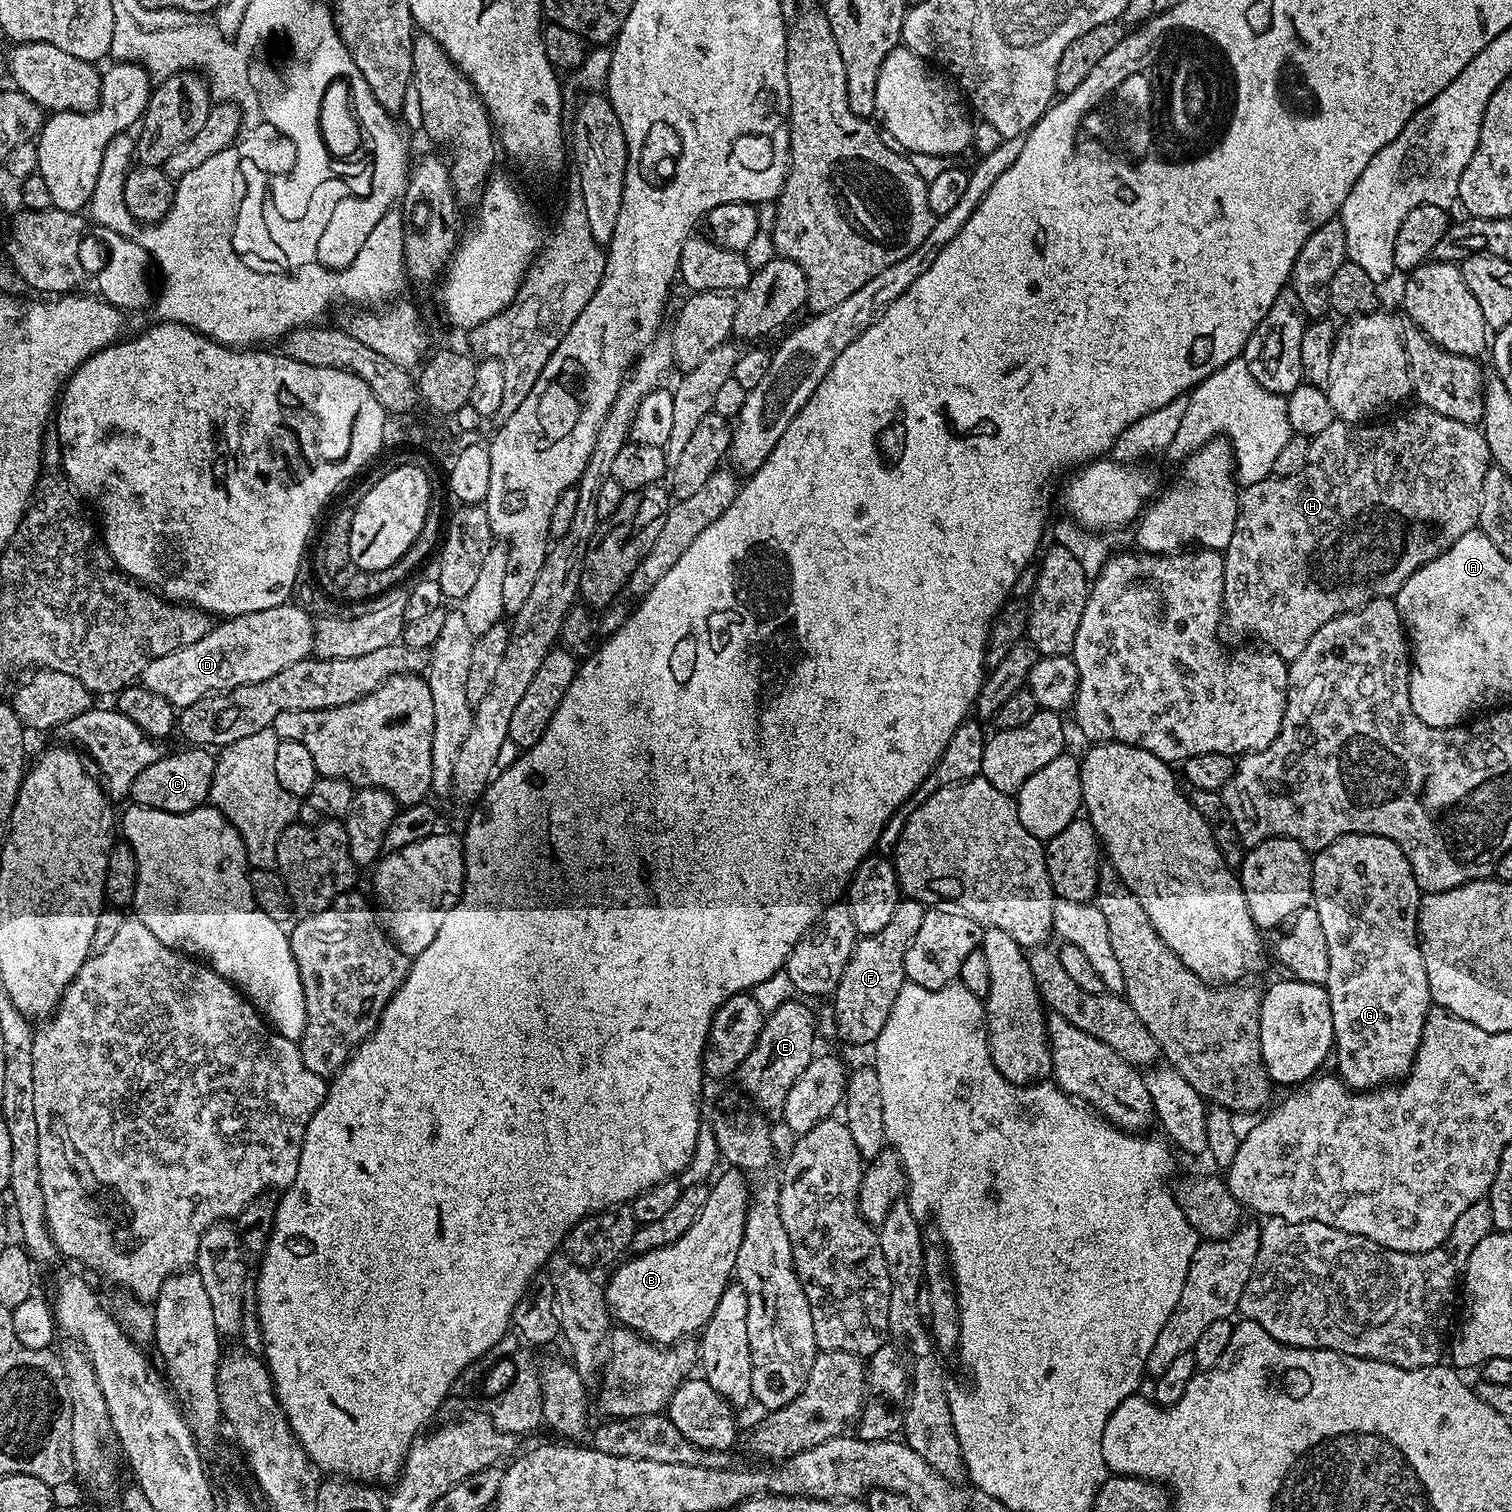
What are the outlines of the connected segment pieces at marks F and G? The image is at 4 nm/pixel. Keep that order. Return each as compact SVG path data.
M902 898L898 902L898 910L894 910L890 918L890 926L878 930L878 934L857 939L856 948L852 951L850 962L846 962L846 970L834 993L837 1037L840 1040L844 1039L848 1044L871 1045L878 1034L882 1034L882 1026L886 1026L886 1018L890 1018L894 998L898 998L898 990L902 990L906 983L906 950L914 934L918 934L918 926L922 926L925 911L922 902Z
M1350 834L1330 842L1330 846L1319 849L1311 857L1312 861L1312 902L1311 907L1318 910L1318 919L1322 921L1322 931L1326 933L1326 946L1330 954L1330 974L1328 975L1328 997L1330 998L1330 1014L1334 1022L1334 1060L1341 1080L1353 1090L1371 1090L1399 1082L1412 1069L1412 1059L1422 1038L1422 1030L1426 1026L1429 1008L1433 1007L1430 994L1430 982L1426 978L1426 962L1422 962L1420 949L1420 932L1418 931L1418 914L1420 913L1420 897L1422 895L1418 882L1414 878L1414 870L1406 858L1406 854L1390 838L1371 836L1370 834Z

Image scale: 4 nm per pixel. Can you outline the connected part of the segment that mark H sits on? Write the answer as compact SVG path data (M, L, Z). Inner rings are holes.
M1415 406L1409 412L1393 418L1389 424L1384 422L1365 422L1348 424L1344 420L1333 419L1322 434L1311 437L1310 458L1298 474L1278 476L1255 482L1239 493L1240 512L1236 515L1234 534L1228 547L1223 549L1224 558L1224 614L1223 623L1238 635L1257 636L1263 647L1269 652L1276 652L1282 659L1292 661L1306 650L1306 642L1314 633L1326 626L1334 617L1366 606L1379 596L1395 597L1400 587L1426 562L1438 558L1451 544L1458 542L1462 534L1473 531L1480 523L1480 499L1482 498L1482 478L1492 464L1490 446L1486 446L1483 431L1475 424L1463 424L1454 418L1446 418L1434 410Z

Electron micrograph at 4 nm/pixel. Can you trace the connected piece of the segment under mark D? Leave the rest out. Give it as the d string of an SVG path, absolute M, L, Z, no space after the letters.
M295 602L279 604L270 610L254 610L250 614L229 616L221 619L206 634L206 638L198 638L198 642L190 642L190 646L182 646L170 654L162 654L162 658L154 658L150 666L146 666L142 677L144 687L154 690L154 694L162 694L166 702L179 710L211 696L213 692L229 692L243 684L266 682L266 678L274 678L278 670L286 670L286 666L294 666L294 662L302 662L313 655L316 642L314 620L309 613L301 610Z

